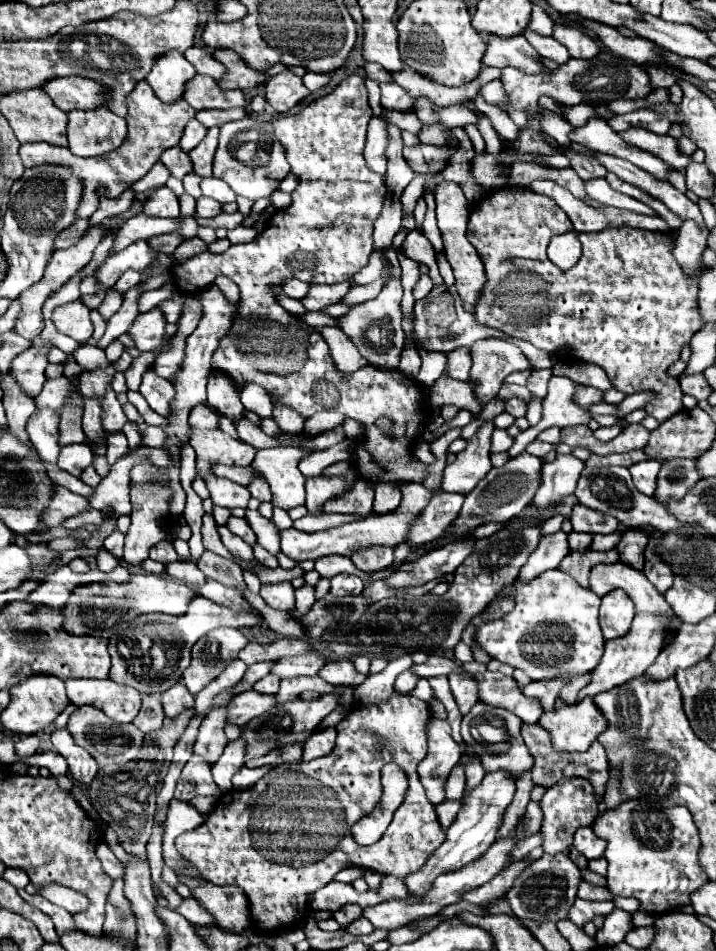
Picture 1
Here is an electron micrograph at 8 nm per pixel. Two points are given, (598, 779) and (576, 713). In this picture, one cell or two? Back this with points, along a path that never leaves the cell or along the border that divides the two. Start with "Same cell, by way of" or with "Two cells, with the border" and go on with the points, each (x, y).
Two cells, with the border (538, 723), (539, 726), (542, 726), (549, 733), (549, 736), (551, 737), (551, 744), (557, 752), (586, 752), (593, 745), (593, 742), (597, 741)

